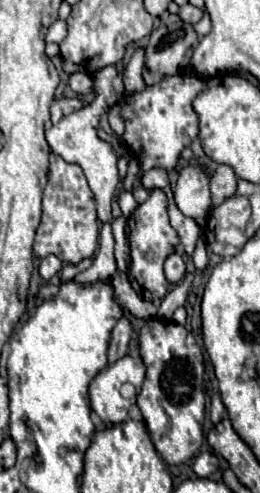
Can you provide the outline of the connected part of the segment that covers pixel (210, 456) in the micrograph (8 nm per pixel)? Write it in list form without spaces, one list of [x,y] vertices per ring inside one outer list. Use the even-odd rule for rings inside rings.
[[[200,453],[194,461],[194,473],[198,477],[210,477],[214,471],[220,469],[220,459],[214,453]]]

